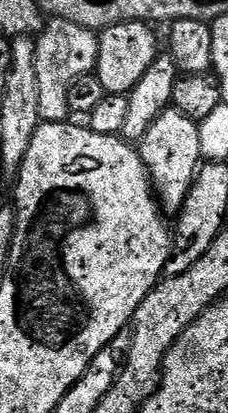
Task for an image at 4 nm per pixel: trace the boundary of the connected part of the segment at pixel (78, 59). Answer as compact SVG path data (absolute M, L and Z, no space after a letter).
M50 17L36 39L39 72L39 112L42 122L68 122L71 118L69 97L71 84L97 68L99 44L97 34L71 20Z

